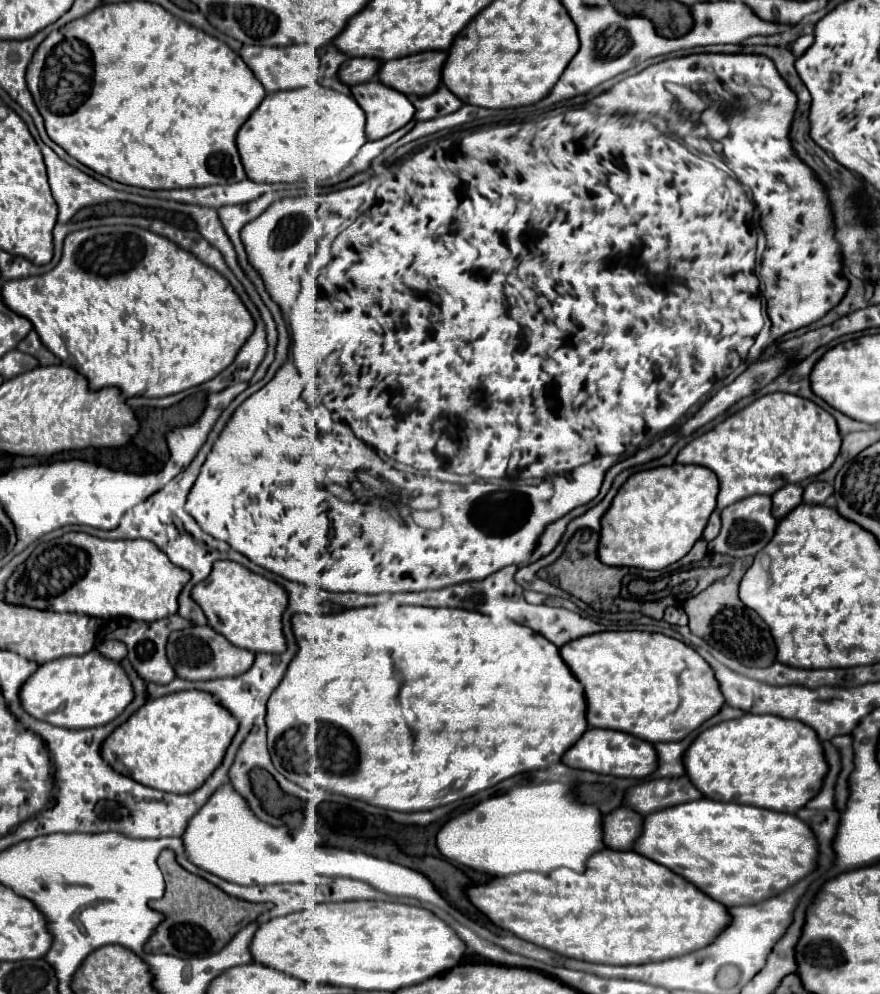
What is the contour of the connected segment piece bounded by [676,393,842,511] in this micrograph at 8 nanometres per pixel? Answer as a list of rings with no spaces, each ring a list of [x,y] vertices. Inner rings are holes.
[[[768,393],[760,399],[756,399],[752,405],[744,407],[742,411],[726,417],[722,423],[718,423],[712,431],[696,437],[690,441],[676,457],[676,463],[682,465],[702,465],[716,473],[720,481],[720,493],[718,493],[718,505],[716,509],[722,511],[730,503],[736,503],[738,499],[750,497],[750,495],[774,495],[784,485],[800,483],[808,477],[814,477],[828,469],[838,451],[840,451],[842,437],[838,433],[838,427],[834,423],[834,417],[826,413],[816,403],[810,403],[798,395],[792,393]]]

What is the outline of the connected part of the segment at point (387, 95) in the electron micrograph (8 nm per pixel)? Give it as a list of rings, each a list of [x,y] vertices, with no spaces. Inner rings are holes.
[[[376,79],[354,85],[352,95],[366,113],[368,141],[376,141],[394,133],[414,117],[414,105],[408,101],[408,97]]]

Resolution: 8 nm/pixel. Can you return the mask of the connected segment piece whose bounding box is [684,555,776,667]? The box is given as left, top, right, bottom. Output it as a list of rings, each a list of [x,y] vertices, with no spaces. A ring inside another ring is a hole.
[[[708,555],[702,565],[730,565],[730,573],[722,581],[714,581],[710,587],[706,587],[700,595],[690,597],[684,603],[684,611],[690,617],[690,631],[698,637],[702,637],[708,645],[722,651],[726,657],[738,659],[746,667],[770,667],[776,661],[776,645],[772,635],[768,633],[768,625],[760,619],[756,611],[746,607],[738,597],[738,585],[742,581],[742,575],[752,565],[752,559],[732,559],[728,555]]]

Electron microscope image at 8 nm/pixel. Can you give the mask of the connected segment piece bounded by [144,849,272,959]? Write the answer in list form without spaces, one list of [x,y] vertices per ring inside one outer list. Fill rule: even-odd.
[[[164,849],[158,855],[158,867],[166,881],[166,893],[158,901],[150,901],[150,909],[164,915],[164,921],[154,929],[152,937],[146,941],[146,953],[166,953],[182,959],[190,957],[208,957],[218,953],[242,927],[252,923],[260,913],[268,911],[272,905],[268,903],[248,903],[234,899],[208,883],[206,879],[188,873],[182,869],[174,853]]]

